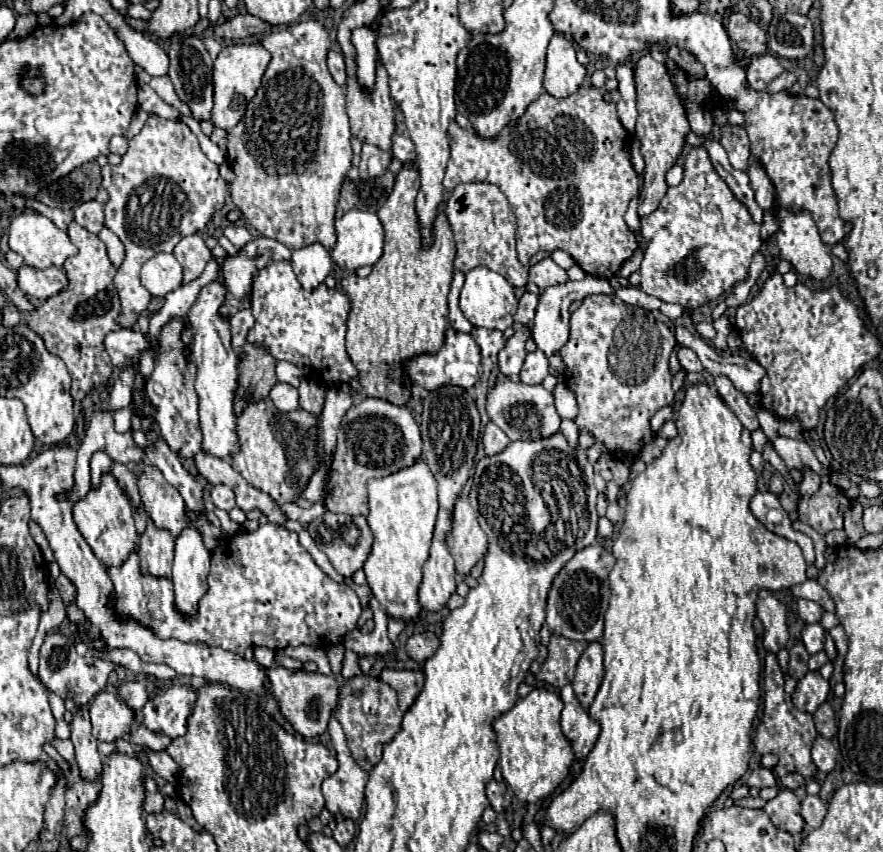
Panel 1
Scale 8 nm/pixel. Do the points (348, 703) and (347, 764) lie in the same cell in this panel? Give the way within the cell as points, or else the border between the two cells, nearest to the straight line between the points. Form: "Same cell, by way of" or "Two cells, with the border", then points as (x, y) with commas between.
Two cells, with the border (333, 716), (342, 724), (346, 736), (346, 741), (351, 751), (352, 759), (354, 759), (354, 761), (364, 771), (368, 772)

